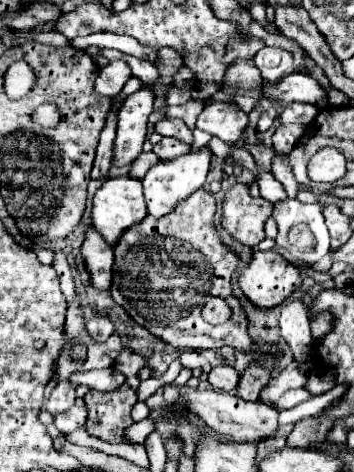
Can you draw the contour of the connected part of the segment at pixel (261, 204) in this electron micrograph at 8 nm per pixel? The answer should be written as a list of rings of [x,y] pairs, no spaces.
[[[234,185],[224,197],[222,225],[240,243],[256,247],[264,239],[264,221],[273,212],[273,204],[265,199],[254,199],[248,193],[248,185]]]

